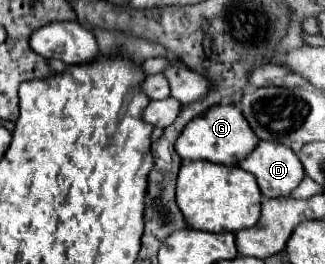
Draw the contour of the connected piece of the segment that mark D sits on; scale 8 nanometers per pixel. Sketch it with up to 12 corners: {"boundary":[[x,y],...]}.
{"boundary":[[260,141],[240,161],[264,197],[292,193],[304,177],[298,155]]}

